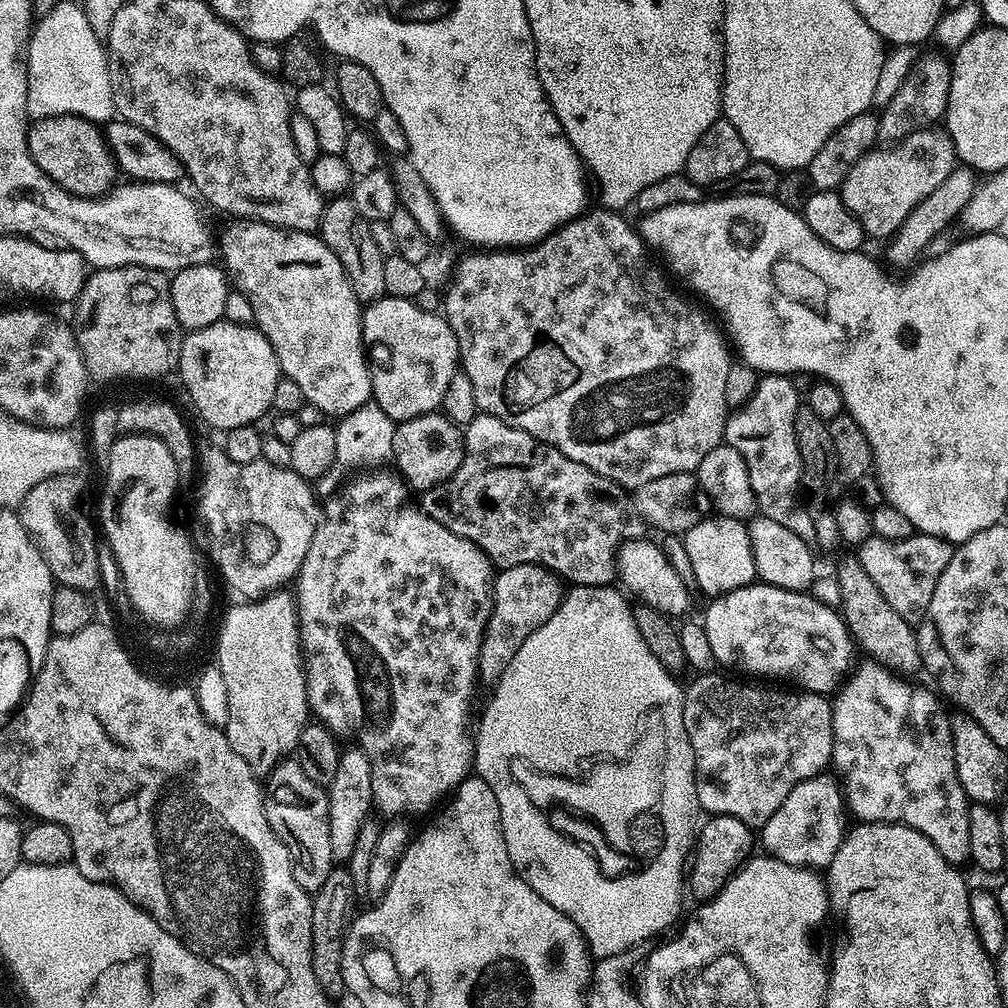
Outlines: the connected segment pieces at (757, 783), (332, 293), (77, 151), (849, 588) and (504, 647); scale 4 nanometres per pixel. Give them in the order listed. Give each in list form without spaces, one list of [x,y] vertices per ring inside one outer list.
[[[700,674],[684,692],[684,725],[694,750],[696,763],[696,793],[701,809],[713,816],[729,816],[746,822],[753,830],[770,822],[770,814],[786,802],[790,790],[798,782],[825,771],[832,759],[832,705],[827,695],[819,692],[788,690],[775,692],[772,688],[759,688],[759,683],[739,684],[717,674]]]
[[[248,218],[243,222],[236,222],[233,224],[236,225],[229,230],[228,237],[222,240],[222,260],[224,256],[222,264],[230,273],[235,287],[239,289],[239,291],[246,293],[250,298],[250,302],[254,306],[254,318],[256,319],[255,327],[259,328],[260,333],[270,342],[270,346],[274,350],[274,354],[280,363],[281,373],[283,373],[287,379],[298,382],[298,390],[302,390],[305,401],[314,406],[318,406],[318,410],[322,410],[325,417],[328,418],[332,418],[332,416],[334,416],[334,418],[341,418],[354,410],[358,410],[359,407],[363,406],[363,404],[368,401],[371,401],[372,374],[370,365],[366,359],[364,335],[362,334],[362,326],[360,325],[362,301],[354,294],[354,290],[346,278],[346,270],[342,270],[342,262],[338,262],[334,250],[330,250],[326,246],[326,242],[320,239],[319,235],[311,232],[299,232],[298,230],[290,230],[289,228],[275,228],[273,224],[264,224],[262,221],[255,218]]]
[[[42,116],[33,119],[28,126],[28,149],[34,162],[51,180],[75,196],[103,196],[109,191],[113,183],[111,180],[118,176],[117,164],[108,149],[103,131],[93,121],[80,116]]]
[[[848,556],[841,560],[834,572],[838,586],[841,587],[842,602],[839,611],[851,633],[855,645],[869,655],[871,661],[882,665],[888,671],[902,678],[912,678],[923,669],[918,650],[917,636],[913,627],[883,597],[878,586],[874,585],[860,560]]]
[[[523,564],[499,569],[492,582],[492,613],[482,638],[480,653],[476,659],[476,675],[481,685],[494,686],[506,674],[510,658],[518,654],[518,646],[558,610],[566,588],[556,573],[540,564]]]

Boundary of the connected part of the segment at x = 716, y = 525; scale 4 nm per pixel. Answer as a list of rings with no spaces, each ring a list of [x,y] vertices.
[[[719,514],[705,516],[698,526],[683,533],[687,557],[693,566],[695,587],[705,592],[705,597],[725,596],[730,590],[744,588],[757,579],[754,566],[754,550],[750,546],[750,534],[745,521]]]

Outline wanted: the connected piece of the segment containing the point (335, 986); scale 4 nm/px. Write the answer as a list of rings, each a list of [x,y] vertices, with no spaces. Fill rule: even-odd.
[[[333,866],[330,874],[326,874],[326,882],[312,896],[312,965],[314,978],[318,978],[318,986],[330,998],[337,998],[346,992],[346,983],[342,978],[342,962],[344,961],[344,944],[352,922],[357,915],[356,899],[358,893],[354,886],[354,878],[346,866]]]

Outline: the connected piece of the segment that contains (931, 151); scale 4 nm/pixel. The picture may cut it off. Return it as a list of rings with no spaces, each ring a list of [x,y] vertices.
[[[936,126],[922,128],[910,133],[900,143],[867,152],[861,160],[854,162],[850,174],[846,174],[838,191],[842,202],[850,210],[850,214],[854,214],[854,218],[858,218],[865,237],[872,239],[873,236],[874,239],[884,242],[898,231],[902,222],[906,222],[910,210],[914,210],[914,206],[918,206],[918,202],[922,202],[922,198],[928,197],[934,189],[942,186],[942,182],[946,182],[946,178],[950,178],[950,174],[956,167],[958,167],[956,151],[947,131]]]

